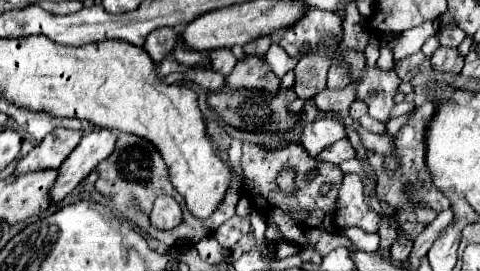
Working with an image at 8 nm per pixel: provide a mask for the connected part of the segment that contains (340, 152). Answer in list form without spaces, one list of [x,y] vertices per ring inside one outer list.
[[[343,140],[343,142],[335,142],[335,146],[327,146],[327,150],[323,150],[323,154],[319,154],[319,160],[327,160],[327,162],[335,162],[335,164],[341,164],[345,160],[351,160],[355,158],[355,150],[351,146],[349,140]]]

